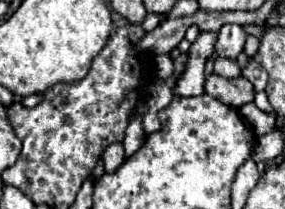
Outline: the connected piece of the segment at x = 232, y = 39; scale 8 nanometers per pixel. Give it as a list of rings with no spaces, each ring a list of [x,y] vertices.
[[[226,24],[218,32],[216,56],[236,60],[236,56],[244,50],[244,42],[246,42],[244,28],[242,26],[236,26],[236,24]]]

